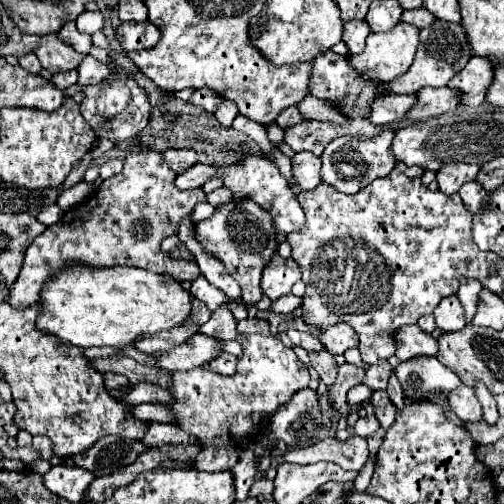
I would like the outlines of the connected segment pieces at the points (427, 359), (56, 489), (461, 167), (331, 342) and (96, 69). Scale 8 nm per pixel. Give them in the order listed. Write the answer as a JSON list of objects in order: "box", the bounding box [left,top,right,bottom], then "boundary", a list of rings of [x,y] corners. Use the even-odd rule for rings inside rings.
[{"box":[396,356,462,394],"boundary":[[[416,356],[414,360],[400,362],[396,376],[404,388],[412,388],[420,394],[430,394],[438,388],[450,392],[462,384],[450,368],[436,360],[436,356]]]},{"box":[44,464,94,502],"boundary":[[[58,464],[58,466],[52,466],[44,474],[44,484],[50,492],[54,492],[56,496],[62,496],[64,500],[82,502],[84,492],[88,490],[92,478],[94,478],[94,474],[86,472],[84,468]]]},{"box":[436,164,480,196],"boundary":[[[444,164],[438,172],[436,172],[436,182],[440,186],[440,192],[452,196],[458,192],[458,188],[470,180],[476,180],[480,166],[478,164]]]},{"box":[311,324,358,354],"boundary":[[[334,324],[330,328],[311,327],[311,334],[316,333],[330,354],[344,354],[348,348],[358,346],[358,336],[348,324]]]},{"box":[76,56,110,86],"boundary":[[[86,56],[82,64],[76,68],[78,70],[78,86],[88,86],[88,84],[100,84],[108,78],[110,68],[92,56]]]}]

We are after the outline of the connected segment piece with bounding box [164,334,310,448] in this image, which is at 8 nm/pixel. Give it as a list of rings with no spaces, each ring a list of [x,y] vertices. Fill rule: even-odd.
[[[240,334],[238,342],[242,346],[242,356],[238,358],[238,370],[234,376],[218,376],[204,368],[172,374],[172,400],[164,406],[174,414],[174,424],[196,436],[202,448],[240,448],[242,442],[254,442],[254,438],[260,436],[260,422],[272,418],[282,404],[290,402],[298,390],[304,390],[310,384],[308,368],[278,336]],[[230,440],[234,444],[230,444]]]

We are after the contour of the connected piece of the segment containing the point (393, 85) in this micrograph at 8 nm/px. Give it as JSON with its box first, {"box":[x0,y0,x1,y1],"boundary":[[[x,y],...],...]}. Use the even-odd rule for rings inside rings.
{"box":[378,20,472,96],"boundary":[[[434,20],[434,24],[430,24],[430,28],[420,30],[416,58],[414,58],[412,66],[408,68],[408,72],[394,78],[394,82],[384,82],[382,86],[378,86],[378,96],[380,94],[416,94],[422,86],[434,86],[434,88],[446,86],[448,80],[464,68],[464,64],[470,60],[470,56],[472,56],[472,52],[466,42],[464,28],[460,24]]]}

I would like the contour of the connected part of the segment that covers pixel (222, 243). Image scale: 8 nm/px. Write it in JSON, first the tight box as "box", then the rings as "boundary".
{"box":[196,198,278,304],"boundary":[[[232,198],[230,202],[220,204],[210,218],[196,224],[196,238],[206,252],[218,258],[226,266],[228,274],[240,284],[244,302],[256,304],[262,298],[262,268],[270,262],[270,256],[274,256],[278,248],[278,232],[274,228],[274,220],[270,220],[270,214],[254,204],[254,200]]]}

